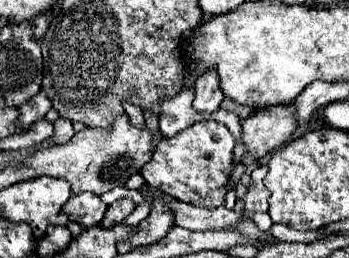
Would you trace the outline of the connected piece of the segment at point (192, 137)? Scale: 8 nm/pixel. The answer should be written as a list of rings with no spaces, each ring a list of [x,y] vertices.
[[[215,121],[195,123],[179,131],[175,137],[163,137],[155,147],[153,159],[141,169],[141,175],[145,183],[157,191],[203,209],[215,209],[225,201],[227,183],[233,169],[235,143],[235,137],[225,125]]]

